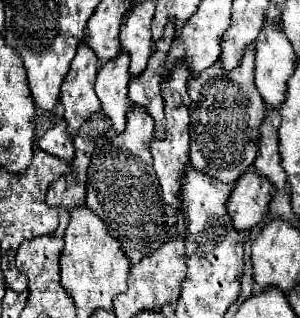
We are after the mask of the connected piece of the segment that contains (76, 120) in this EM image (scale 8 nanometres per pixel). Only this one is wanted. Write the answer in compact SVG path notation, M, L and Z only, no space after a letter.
M84 39L78 45L76 57L70 65L70 71L60 87L60 101L64 105L64 119L68 131L76 135L80 125L100 109L100 101L94 93L94 79L98 69L98 57Z

